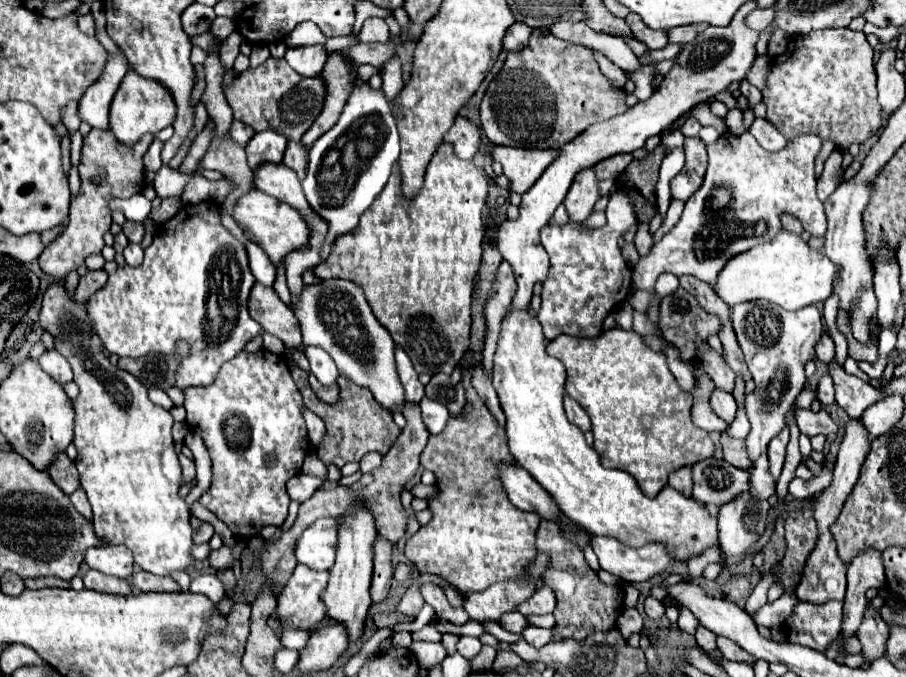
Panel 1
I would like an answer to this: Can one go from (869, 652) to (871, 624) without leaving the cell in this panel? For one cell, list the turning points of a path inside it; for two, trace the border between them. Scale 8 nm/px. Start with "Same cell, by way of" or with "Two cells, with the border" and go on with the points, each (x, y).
Same cell, by way of (867, 638)

